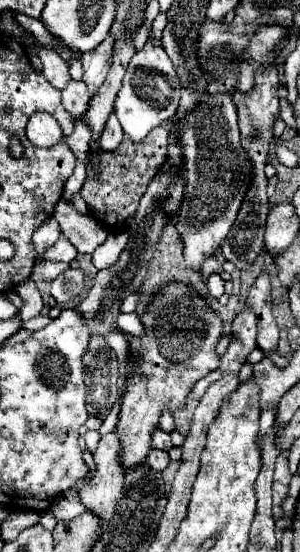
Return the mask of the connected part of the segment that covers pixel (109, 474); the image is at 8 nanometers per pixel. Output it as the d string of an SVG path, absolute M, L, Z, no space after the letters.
M118 429L102 435L94 451L96 475L80 491L80 499L86 505L86 509L100 515L104 531L108 527L110 517L114 515L118 499L122 497L126 471L122 467L120 453L122 453L122 441Z

